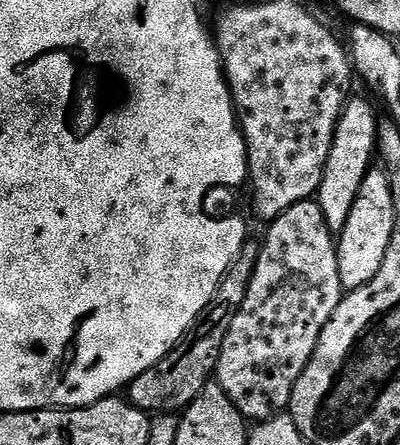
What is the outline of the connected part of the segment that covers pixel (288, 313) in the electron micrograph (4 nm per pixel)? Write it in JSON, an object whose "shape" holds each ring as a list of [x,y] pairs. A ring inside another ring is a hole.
{"shape":[[[315,199],[294,203],[294,207],[290,207],[281,217],[271,222],[267,229],[268,234],[265,235],[264,241],[262,240],[260,245],[258,263],[254,269],[254,275],[250,279],[250,287],[246,291],[246,299],[242,299],[242,307],[238,311],[238,315],[234,315],[234,323],[230,323],[230,331],[222,343],[222,351],[220,352],[220,358],[216,364],[216,372],[214,374],[215,384],[220,385],[222,391],[226,391],[226,395],[230,395],[230,403],[234,403],[234,407],[238,407],[241,415],[252,423],[269,421],[270,418],[283,414],[287,410],[292,398],[292,392],[294,391],[294,383],[298,383],[302,371],[306,371],[306,363],[310,363],[310,359],[318,347],[318,339],[322,335],[322,327],[326,327],[326,323],[330,323],[330,315],[334,315],[338,303],[346,292],[342,287],[342,279],[338,275],[337,238],[330,231],[330,227],[326,227],[326,215],[322,215],[322,207]]]}

